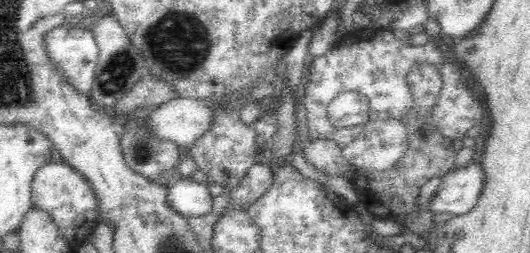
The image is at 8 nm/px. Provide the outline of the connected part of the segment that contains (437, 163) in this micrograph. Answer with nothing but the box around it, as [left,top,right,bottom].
[334,63,457,237]

